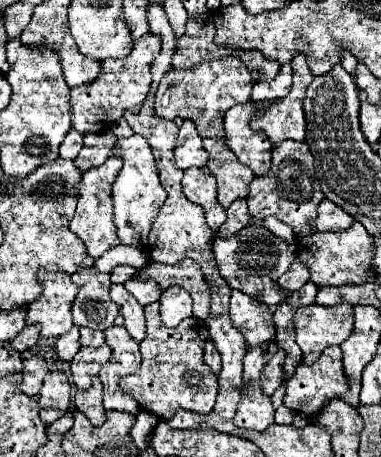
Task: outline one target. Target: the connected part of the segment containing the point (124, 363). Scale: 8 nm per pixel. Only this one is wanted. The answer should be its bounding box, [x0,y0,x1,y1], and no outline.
[99,325,141,415]

